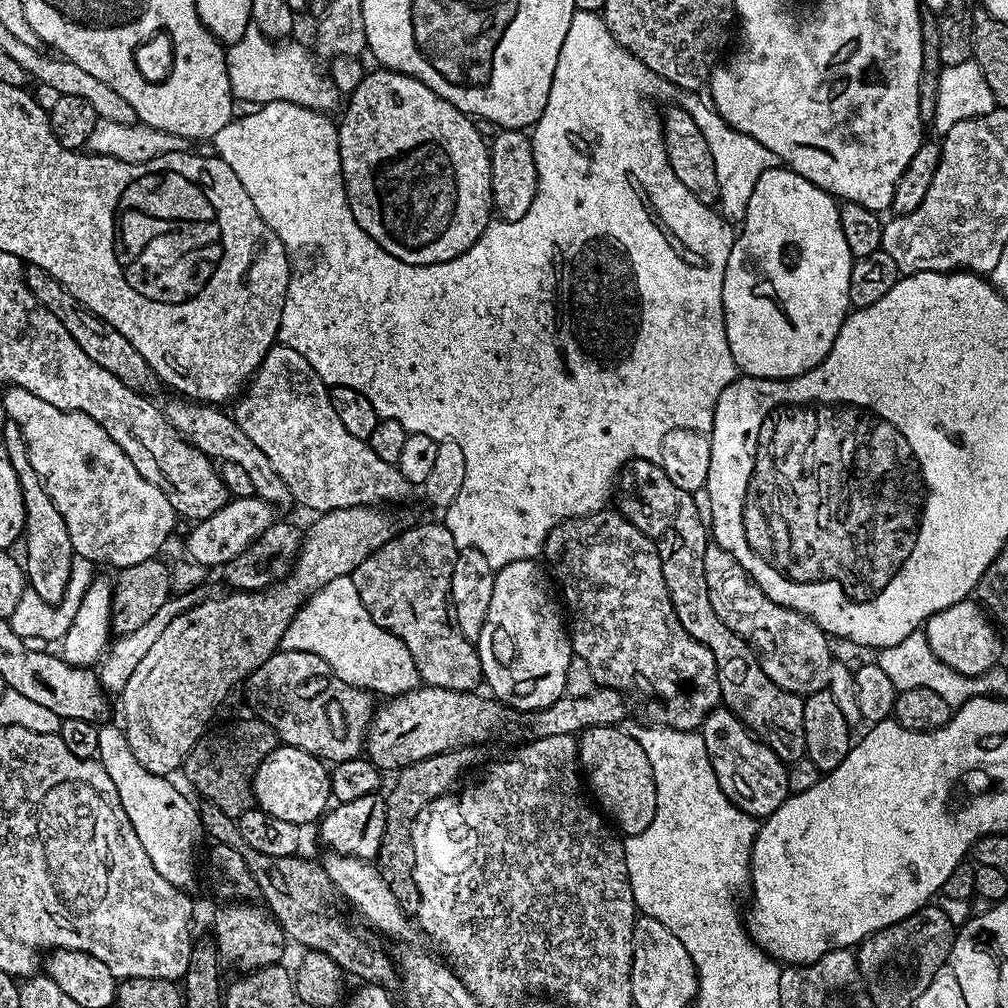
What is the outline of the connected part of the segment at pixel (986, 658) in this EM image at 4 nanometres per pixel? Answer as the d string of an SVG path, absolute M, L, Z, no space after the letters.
M969 598L954 606L946 606L946 610L935 612L922 630L930 642L930 650L934 650L934 654L946 662L946 666L958 670L958 674L977 676L1001 663L1001 633L989 613L975 599Z

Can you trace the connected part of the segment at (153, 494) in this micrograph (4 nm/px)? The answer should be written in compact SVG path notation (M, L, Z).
M8 386L3 392L3 415L22 430L22 438L30 454L30 466L34 466L34 474L38 474L46 494L50 494L54 506L58 506L62 522L66 522L73 553L91 560L96 566L113 564L116 570L153 559L152 540L166 539L172 532L172 523L178 520L170 502L166 502L166 494L134 470L134 462L126 458L122 446L118 446L118 442L114 442L114 438L110 438L110 434L106 434L94 418L50 406L50 402L38 398L38 394L30 394L30 390Z

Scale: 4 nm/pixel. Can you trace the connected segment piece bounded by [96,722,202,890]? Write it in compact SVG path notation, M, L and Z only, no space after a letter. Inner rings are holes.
M108 723L99 725L96 755L106 774L110 774L114 790L118 790L122 810L126 810L126 818L130 818L130 826L134 826L134 834L138 834L142 850L146 850L150 862L154 862L154 870L158 870L158 874L162 874L162 878L166 878L166 882L174 887L191 889L192 879L196 876L196 843L202 837L197 805L192 805L171 784L168 776L159 776L146 770L142 762L134 758L134 750L130 750L123 727L116 725L115 728Z

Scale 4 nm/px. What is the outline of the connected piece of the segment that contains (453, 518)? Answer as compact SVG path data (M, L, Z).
M577 10L570 18L570 30L566 30L566 42L562 42L562 50L558 54L558 62L560 64L554 70L552 95L546 98L546 106L534 125L532 149L534 150L534 162L538 170L538 190L534 194L534 202L530 202L530 210L526 210L526 215L517 220L497 219L495 222L489 223L488 228L478 238L478 242L474 242L474 246L470 246L470 250L458 254L458 258L450 258L450 262L442 262L441 264L411 264L410 262L402 262L398 258L394 258L394 254L386 254L386 250L382 250L382 246L378 246L378 242L374 238L370 238L370 234L366 234L366 230L362 230L362 226L358 226L358 222L354 222L354 214L350 210L350 202L344 189L342 158L340 157L340 129L335 119L331 120L330 117L323 116L320 113L332 112L336 107L339 109L342 104L342 93L338 90L338 86L334 86L331 75L325 69L323 72L316 65L318 63L317 57L309 49L308 53L302 45L288 43L292 42L273 43L267 36L262 34L262 30L255 26L250 26L246 30L246 34L242 34L242 38L238 42L227 45L224 57L226 58L226 74L230 74L230 90L233 97L237 101L245 100L248 104L268 105L265 108L258 109L257 112L250 113L249 116L237 115L229 124L222 126L222 130L218 130L218 134L212 137L210 141L211 147L216 147L213 148L215 155L224 160L226 166L230 166L230 170L234 170L234 174L238 174L238 182L242 182L242 186L246 186L246 194L250 194L250 202L254 202L258 214L262 214L262 222L266 222L266 226L270 226L270 230L274 230L274 234L278 234L278 238L284 244L287 252L294 254L295 259L296 256L300 259L297 264L295 261L294 271L291 273L288 282L288 298L282 306L282 318L280 319L279 343L290 346L290 350L298 350L298 354L302 354L302 358L306 358L306 362L310 362L310 366L314 366L314 374L318 374L318 378L322 378L324 384L332 388L350 386L350 390L358 390L363 396L370 398L370 406L374 406L379 419L393 420L398 422L408 432L426 434L438 442L453 440L458 442L458 446L462 446L462 455L466 458L466 482L462 482L462 490L458 490L458 498L454 498L454 502L443 513L444 517L442 517L442 523L444 527L450 530L457 549L477 548L482 554L486 554L486 562L490 562L490 566L497 570L519 560L536 560L541 555L542 545L546 537L564 520L573 520L575 516L589 516L592 512L605 511L607 504L604 503L607 500L609 503L613 499L614 485L617 483L622 469L629 460L659 461L660 447L666 438L666 434L673 426L683 426L686 430L694 430L695 432L711 433L712 417L716 409L715 401L722 394L722 390L726 390L726 386L730 386L732 381L737 379L738 376L734 358L728 352L726 326L724 325L724 307L722 306L722 282L726 274L726 262L730 258L734 228L732 232L731 226L715 212L717 210L715 207L698 202L698 198L694 198L694 194L690 194L690 190L686 190L686 186L682 186L682 182L678 182L678 174L674 174L666 154L661 117L658 115L658 112L656 116L655 106L648 101L651 96L659 94L662 81L635 54L626 51L613 38L600 12L581 12Z

